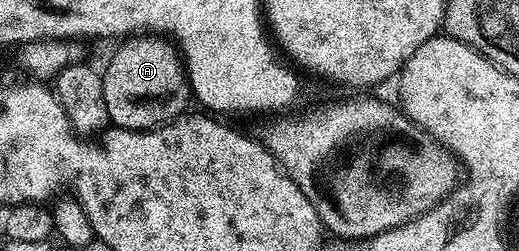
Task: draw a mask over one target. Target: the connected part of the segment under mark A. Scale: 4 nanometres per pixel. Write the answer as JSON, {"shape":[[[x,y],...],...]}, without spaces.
{"shape":[[[144,32],[121,41],[117,46],[120,47],[113,52],[108,67],[102,70],[106,109],[113,127],[122,130],[155,130],[157,126],[173,122],[189,109],[188,98],[190,102],[193,92],[186,73],[186,63],[179,49],[167,37],[156,32]]]}

